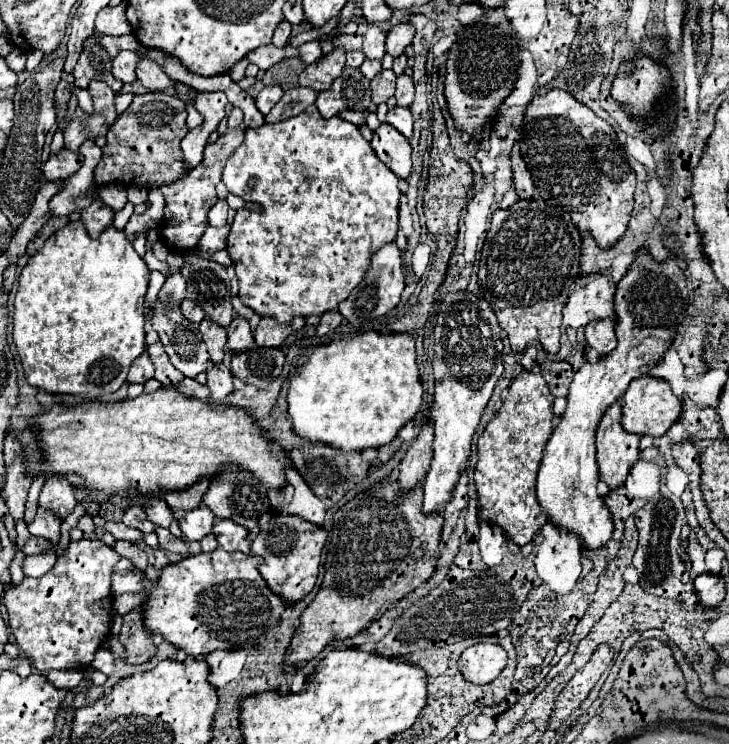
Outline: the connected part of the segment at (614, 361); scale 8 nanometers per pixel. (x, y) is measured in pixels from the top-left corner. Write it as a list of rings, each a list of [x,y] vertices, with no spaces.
[[[639,257],[637,263],[619,281],[615,293],[617,311],[617,347],[611,355],[605,355],[599,363],[585,363],[569,387],[567,411],[559,419],[547,447],[537,477],[537,497],[547,517],[557,527],[575,531],[589,549],[603,547],[613,533],[613,519],[603,499],[597,493],[597,461],[595,461],[595,431],[605,415],[607,407],[617,401],[629,387],[629,383],[645,375],[649,365],[663,359],[677,329],[687,317],[689,307],[687,277],[677,261],[669,257],[667,263],[655,263],[653,259]]]

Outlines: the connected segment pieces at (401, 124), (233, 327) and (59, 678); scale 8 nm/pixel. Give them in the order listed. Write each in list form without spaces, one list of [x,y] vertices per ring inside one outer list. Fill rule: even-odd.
[[[393,107],[387,113],[387,123],[393,125],[399,133],[403,133],[407,139],[411,139],[413,133],[413,115],[407,107]]]
[[[239,315],[233,317],[231,325],[227,327],[227,335],[229,335],[227,349],[231,353],[243,353],[253,343],[253,331],[249,327],[249,321],[243,319],[243,317],[239,317]]]
[[[49,671],[47,675],[49,683],[53,683],[59,689],[73,689],[83,681],[83,671]]]

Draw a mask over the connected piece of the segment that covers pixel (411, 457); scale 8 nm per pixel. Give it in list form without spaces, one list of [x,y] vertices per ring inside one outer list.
[[[427,421],[399,465],[401,471],[399,485],[403,491],[411,491],[417,483],[425,479],[431,465],[431,455],[433,455],[433,427],[431,421]]]

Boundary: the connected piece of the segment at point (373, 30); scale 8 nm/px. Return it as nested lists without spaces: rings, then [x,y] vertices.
[[[369,25],[363,35],[363,53],[367,59],[383,59],[385,55],[385,29],[379,25]]]

